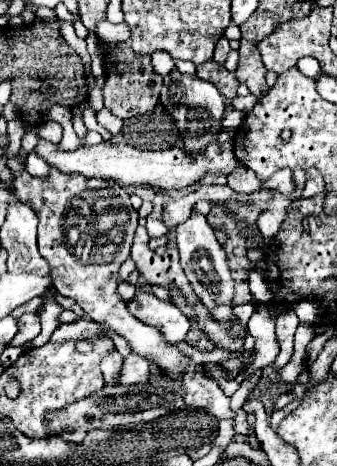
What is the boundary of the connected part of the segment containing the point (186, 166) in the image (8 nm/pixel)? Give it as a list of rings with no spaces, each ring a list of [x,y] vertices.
[[[40,140],[36,146],[36,152],[52,166],[56,166],[62,172],[78,172],[88,178],[104,178],[104,180],[116,180],[122,182],[124,186],[136,186],[136,184],[148,184],[158,190],[182,190],[186,186],[192,186],[200,182],[206,174],[216,174],[216,176],[230,176],[236,168],[238,162],[234,158],[234,148],[232,142],[212,142],[208,148],[202,152],[190,156],[188,152],[180,148],[168,148],[162,152],[142,152],[138,148],[126,146],[126,144],[112,144],[112,142],[102,142],[98,146],[80,146],[74,152],[60,152],[56,144],[50,144],[46,140]]]

